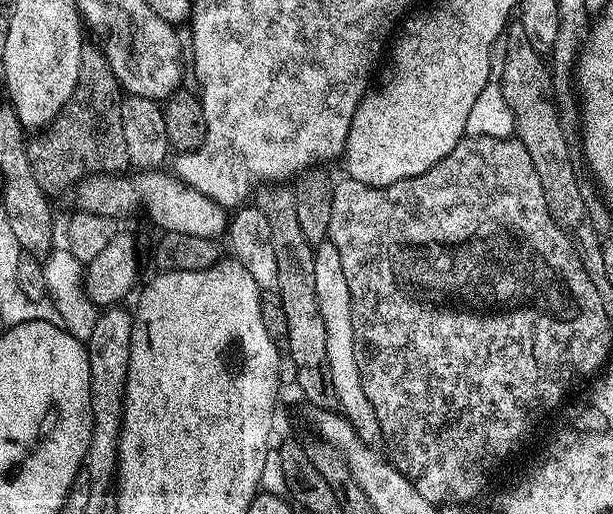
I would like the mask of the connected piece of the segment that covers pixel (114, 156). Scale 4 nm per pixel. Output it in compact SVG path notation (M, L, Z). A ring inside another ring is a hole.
M84 47L81 54L79 81L69 102L59 112L58 119L40 140L27 145L27 153L37 178L37 186L48 197L76 187L88 177L119 174L129 165L129 150L125 150L125 130L121 130L121 102L125 93L98 47Z

